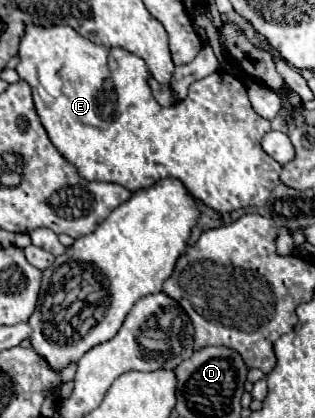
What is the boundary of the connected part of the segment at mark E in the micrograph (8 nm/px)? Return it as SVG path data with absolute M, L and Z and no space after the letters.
M27 27L25 31L25 37L21 39L21 47L19 47L19 55L21 55L21 63L17 65L17 73L21 75L21 79L25 79L31 89L33 89L33 101L35 101L35 109L37 109L37 115L51 139L51 143L57 147L57 151L71 163L75 165L75 169L79 171L79 175L83 179L99 179L99 181L109 181L109 183L117 183L117 185L123 185L125 189L129 189L131 193L135 191L141 191L141 189L147 189L151 185L155 185L157 181L165 179L165 177L173 177L173 179L179 179L187 193L193 197L193 199L199 199L203 201L207 207L219 211L219 213L229 213L229 211L237 211L237 209L243 209L243 207L263 207L267 201L269 201L269 195L271 191L281 183L279 181L279 173L281 173L281 165L271 159L263 147L261 147L261 139L267 131L271 131L269 127L269 121L259 117L253 107L251 107L251 101L247 97L247 87L233 75L229 73L211 73L209 77L203 77L195 83L191 83L189 87L189 95L187 99L183 99L183 103L179 105L173 105L173 107L161 107L153 95L151 95L151 89L147 87L147 79L149 79L149 69L145 67L145 61L141 57L135 57L131 55L129 51L125 49L117 49L117 47L105 47L105 45L95 45L91 43L89 39L83 39L75 29L71 27Z

